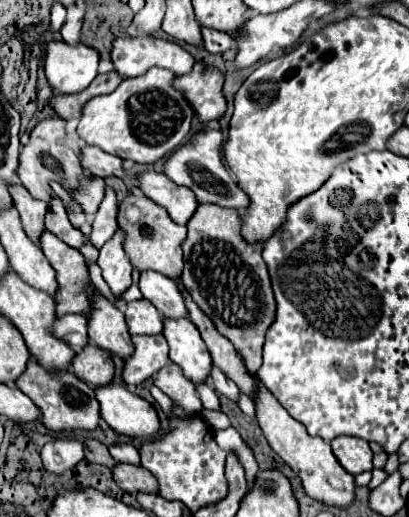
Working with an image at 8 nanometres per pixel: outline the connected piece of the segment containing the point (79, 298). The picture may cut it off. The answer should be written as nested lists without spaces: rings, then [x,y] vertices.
[[[50,231],[42,233],[40,241],[42,253],[50,261],[56,271],[58,293],[54,295],[56,301],[56,315],[64,313],[90,313],[90,291],[94,285],[88,277],[88,267],[84,257],[78,249],[68,247]]]

